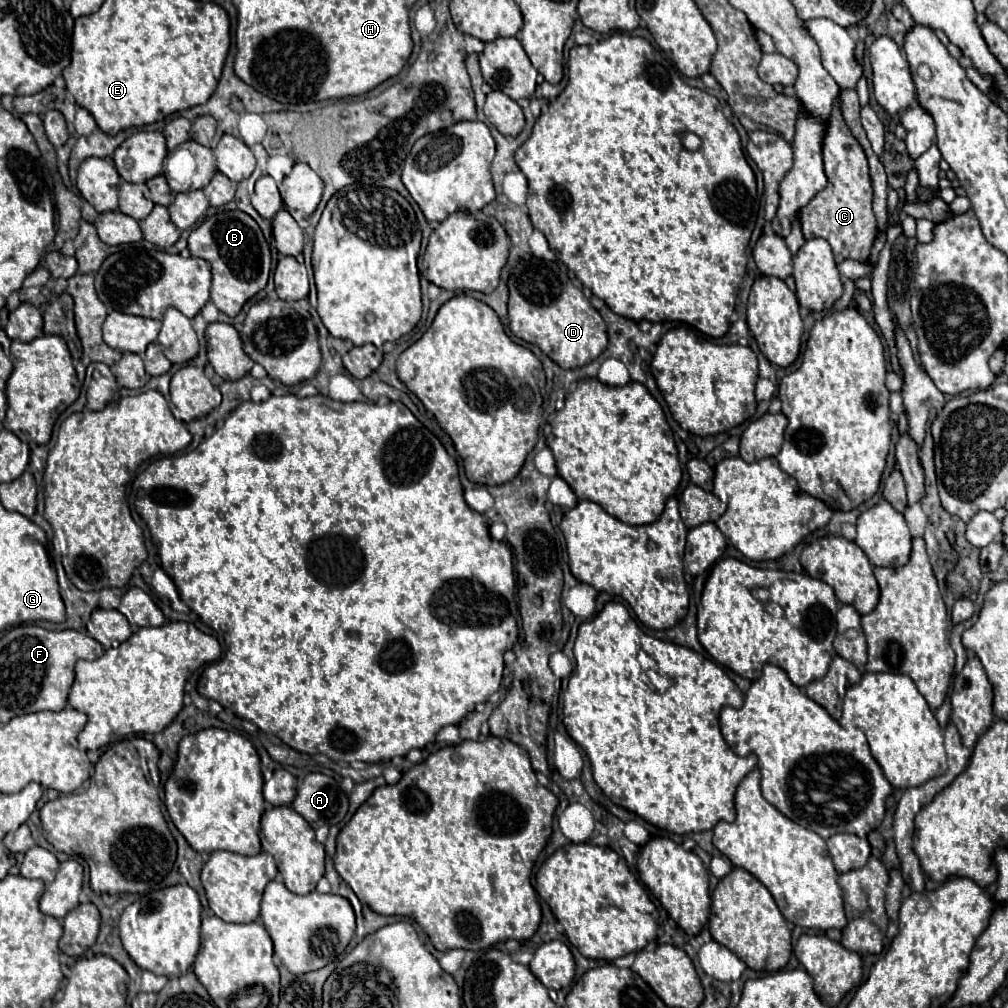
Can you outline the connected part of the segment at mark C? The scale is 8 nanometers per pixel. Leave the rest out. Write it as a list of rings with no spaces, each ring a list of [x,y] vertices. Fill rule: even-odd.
[[[837,96],[833,102],[831,116],[825,124],[823,142],[821,142],[823,166],[827,174],[827,188],[821,190],[803,210],[801,210],[801,230],[807,240],[825,238],[831,244],[835,262],[843,262],[845,258],[853,258],[859,262],[869,262],[871,246],[877,236],[877,222],[871,208],[873,188],[869,186],[869,166],[865,152],[857,138],[847,128],[841,114],[841,98]]]

